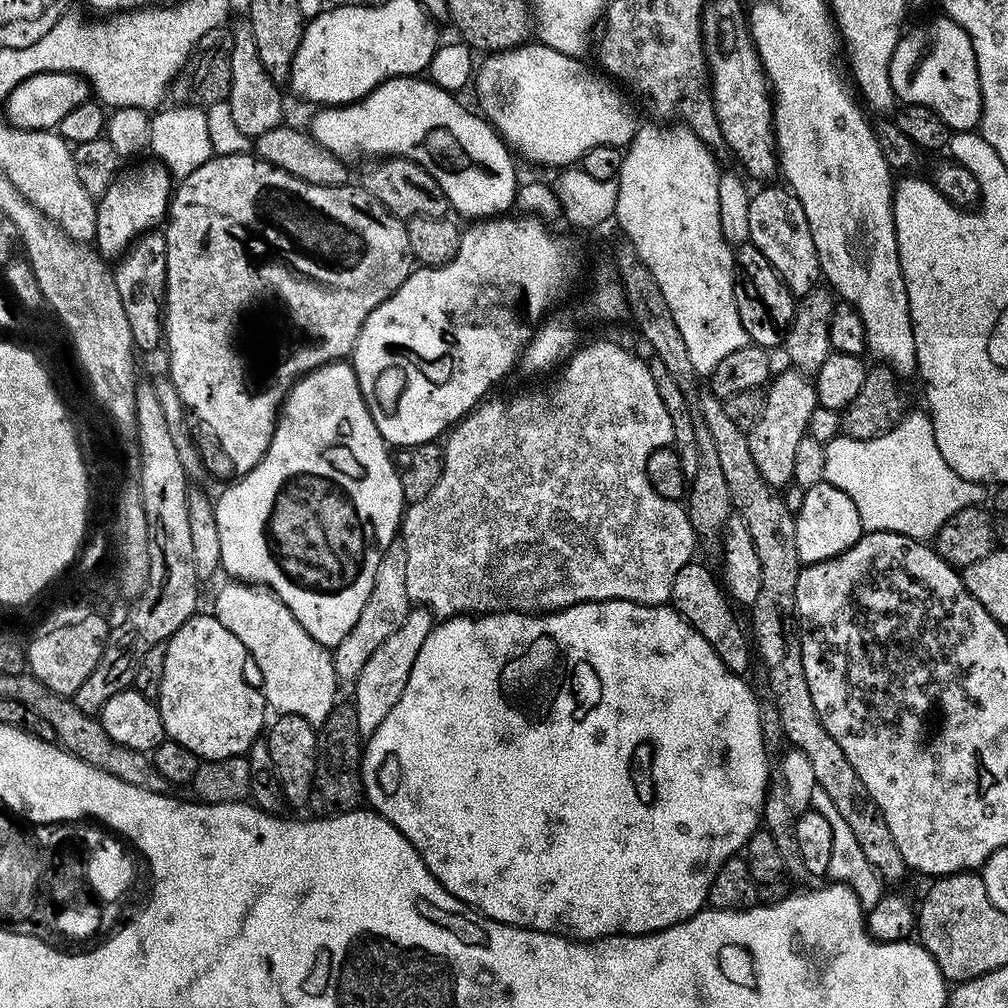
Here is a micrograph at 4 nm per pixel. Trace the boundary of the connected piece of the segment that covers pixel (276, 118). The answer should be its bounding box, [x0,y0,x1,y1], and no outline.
[227,22,284,138]

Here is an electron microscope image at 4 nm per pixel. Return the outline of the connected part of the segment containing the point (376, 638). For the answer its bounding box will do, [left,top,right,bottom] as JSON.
[332,542,410,682]

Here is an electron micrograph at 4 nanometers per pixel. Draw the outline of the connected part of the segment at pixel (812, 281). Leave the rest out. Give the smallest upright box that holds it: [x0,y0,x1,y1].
[748,186,822,298]

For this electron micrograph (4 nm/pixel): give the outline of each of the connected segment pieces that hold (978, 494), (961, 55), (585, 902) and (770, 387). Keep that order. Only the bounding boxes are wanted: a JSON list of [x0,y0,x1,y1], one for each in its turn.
[[823,411,985,542],[890,18,982,133],[360,600,770,942],[747,371,818,490]]

